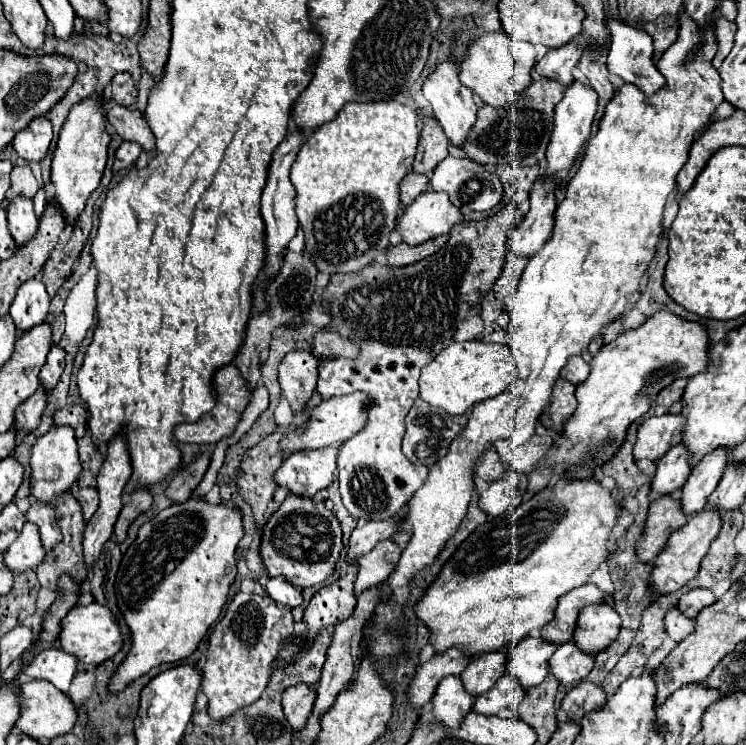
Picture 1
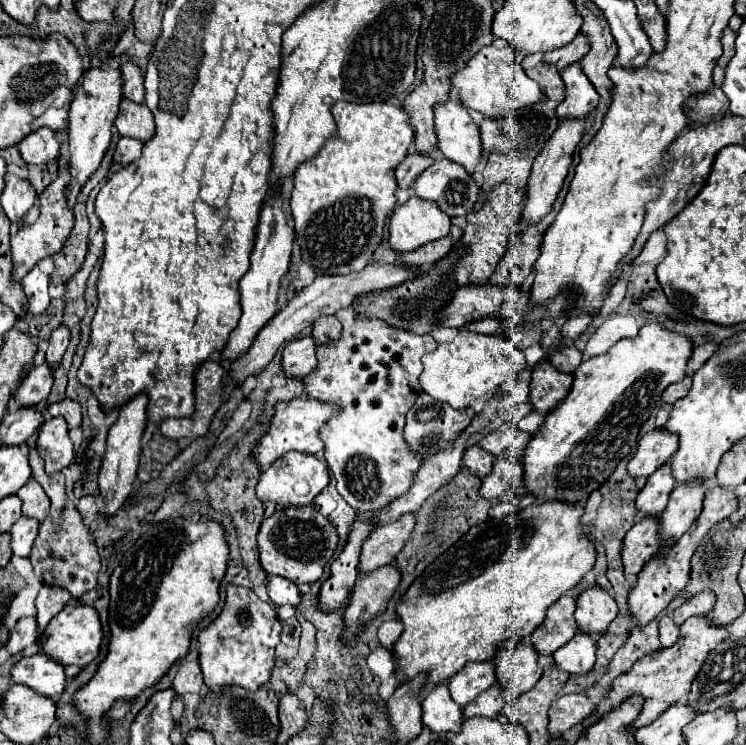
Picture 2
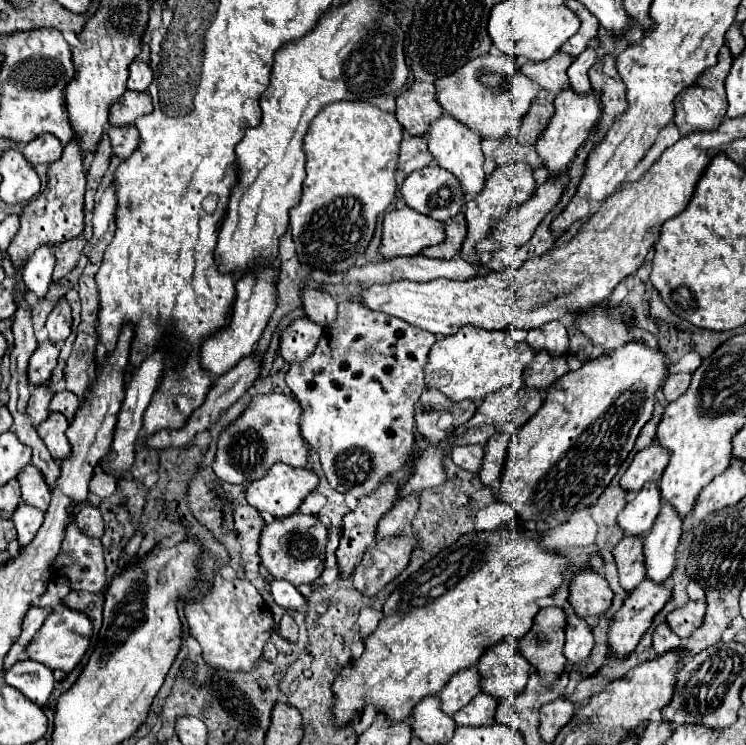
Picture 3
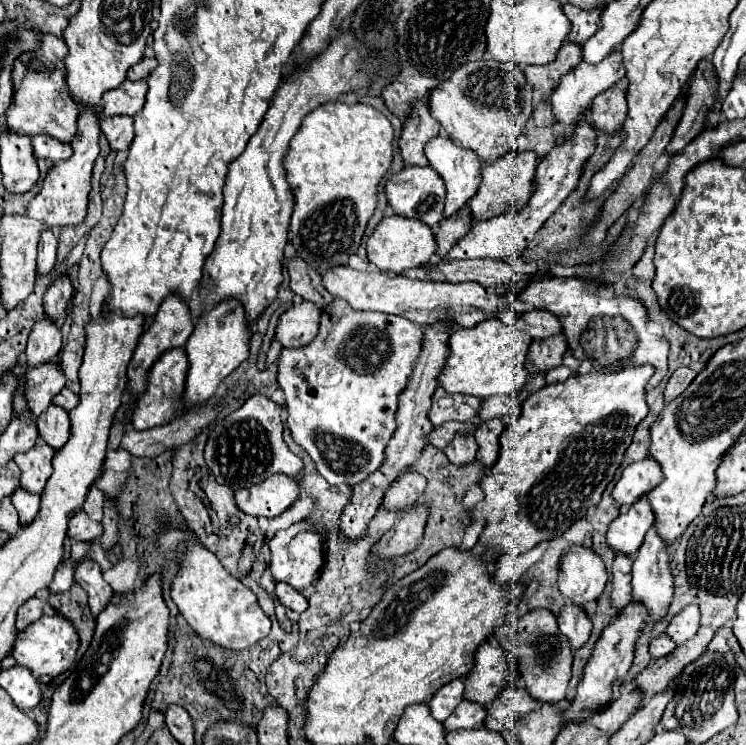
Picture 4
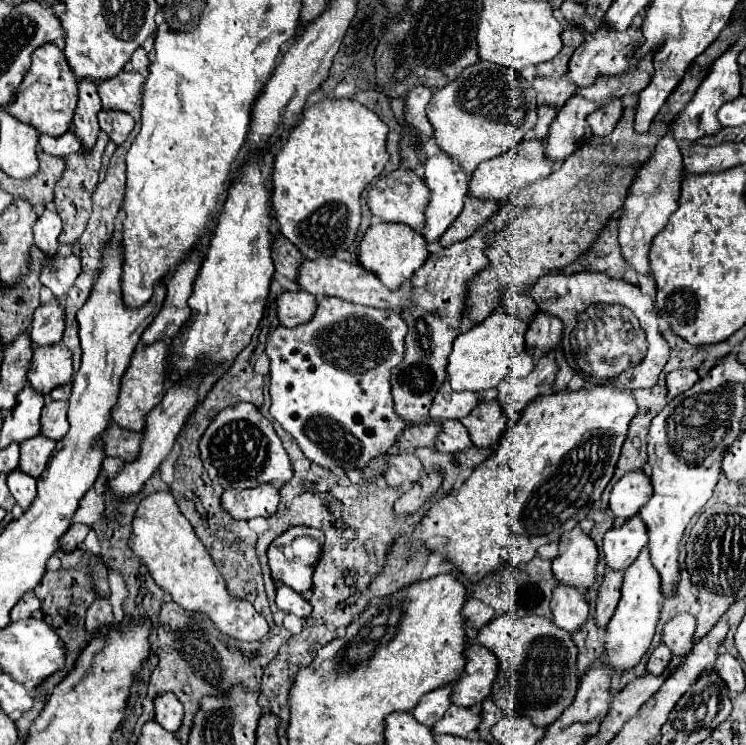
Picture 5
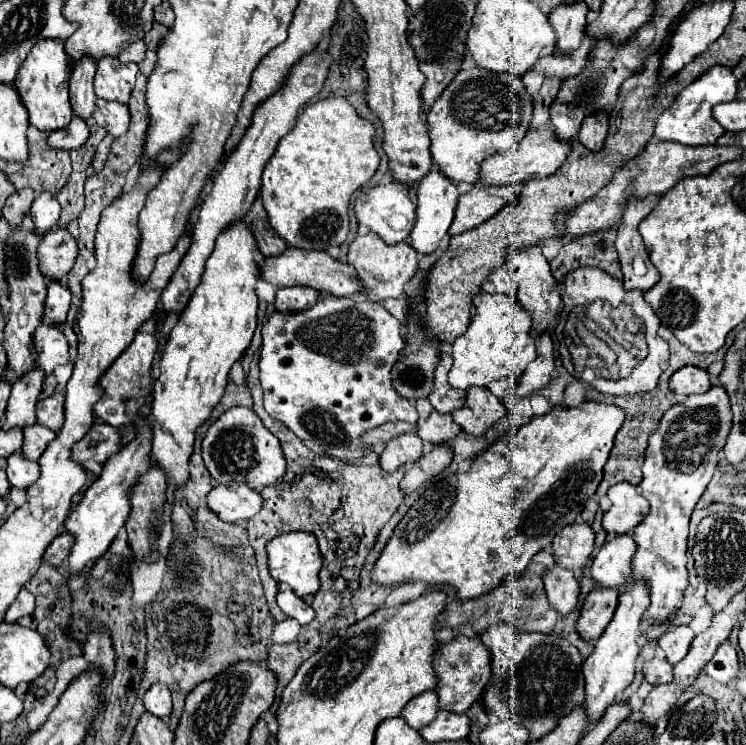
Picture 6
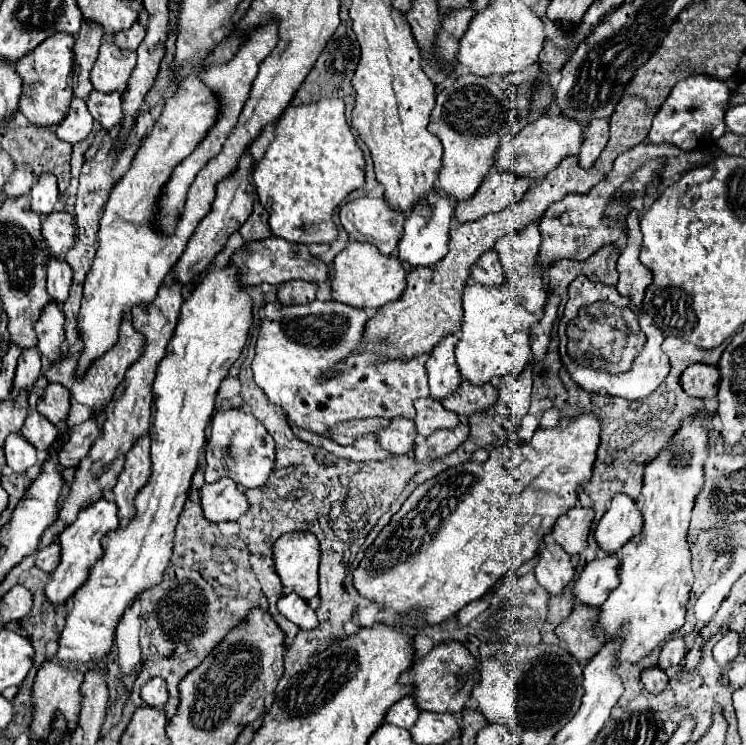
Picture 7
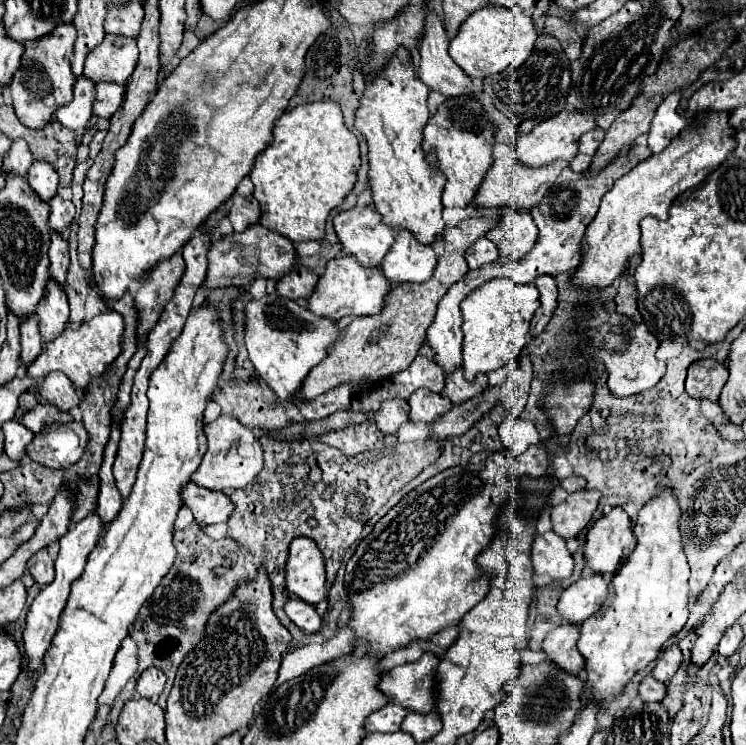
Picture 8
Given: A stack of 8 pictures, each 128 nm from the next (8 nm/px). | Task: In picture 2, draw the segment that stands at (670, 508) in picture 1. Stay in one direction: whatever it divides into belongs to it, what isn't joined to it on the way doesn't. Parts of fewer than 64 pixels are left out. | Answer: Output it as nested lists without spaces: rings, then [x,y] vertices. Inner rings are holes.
[[[642,516],[624,536],[622,562],[626,576],[638,574],[660,548],[660,516]]]

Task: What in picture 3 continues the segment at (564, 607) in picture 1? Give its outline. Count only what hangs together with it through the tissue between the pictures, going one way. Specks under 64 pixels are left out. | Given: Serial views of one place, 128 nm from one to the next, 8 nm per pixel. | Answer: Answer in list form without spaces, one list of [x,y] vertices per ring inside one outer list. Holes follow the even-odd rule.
[[[542,608],[534,618],[532,630],[518,642],[520,654],[530,660],[530,664],[540,672],[540,676],[544,676],[544,684],[548,688],[568,664],[562,652],[566,620],[568,616],[562,608]]]

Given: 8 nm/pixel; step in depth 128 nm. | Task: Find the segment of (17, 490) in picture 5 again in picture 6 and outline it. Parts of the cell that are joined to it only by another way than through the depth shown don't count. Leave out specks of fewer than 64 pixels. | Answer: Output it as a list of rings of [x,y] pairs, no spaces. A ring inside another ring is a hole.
[[[12,454],[12,458],[8,458],[8,482],[14,486],[14,488],[20,488],[20,490],[28,490],[40,476],[40,468],[38,464],[32,464],[30,460],[24,460],[22,454]]]

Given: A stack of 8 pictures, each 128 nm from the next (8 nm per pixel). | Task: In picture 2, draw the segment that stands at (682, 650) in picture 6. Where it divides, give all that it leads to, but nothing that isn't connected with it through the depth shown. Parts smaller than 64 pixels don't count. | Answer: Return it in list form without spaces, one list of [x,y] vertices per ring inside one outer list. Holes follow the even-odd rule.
[[[702,590],[698,594],[694,594],[692,598],[688,598],[680,608],[674,610],[672,618],[674,622],[680,626],[684,624],[684,620],[688,620],[690,616],[698,616],[698,614],[708,614],[716,604],[716,594],[712,590]]]

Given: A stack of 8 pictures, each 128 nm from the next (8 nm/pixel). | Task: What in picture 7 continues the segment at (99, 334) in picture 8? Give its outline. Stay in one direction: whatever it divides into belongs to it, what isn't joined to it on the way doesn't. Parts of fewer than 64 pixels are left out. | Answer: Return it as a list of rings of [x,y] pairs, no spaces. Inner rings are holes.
[[[128,312],[128,316],[124,316],[124,324],[122,324],[122,328],[120,328],[120,340],[118,340],[118,344],[116,344],[114,348],[110,348],[108,354],[104,354],[100,360],[94,360],[94,362],[92,362],[92,368],[88,368],[88,372],[86,372],[86,376],[84,376],[82,380],[78,380],[76,374],[74,374],[78,354],[76,354],[74,358],[70,358],[70,360],[58,360],[58,362],[54,362],[52,368],[50,368],[44,376],[46,376],[50,382],[64,384],[64,386],[70,390],[72,398],[78,400],[80,404],[90,406],[92,410],[104,414],[104,408],[106,408],[106,406],[110,404],[110,400],[114,398],[114,392],[116,392],[118,384],[124,380],[126,370],[144,354],[144,344],[146,344],[146,342],[144,342],[144,334],[140,334],[140,332],[132,326],[132,316],[130,316],[130,312]]]

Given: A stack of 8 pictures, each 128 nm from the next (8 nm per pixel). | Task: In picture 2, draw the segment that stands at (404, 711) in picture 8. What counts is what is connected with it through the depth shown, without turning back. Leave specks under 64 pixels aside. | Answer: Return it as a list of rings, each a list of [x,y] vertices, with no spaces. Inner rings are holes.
[[[492,660],[468,662],[460,672],[456,672],[448,680],[448,688],[452,700],[456,700],[460,706],[466,706],[494,682],[496,682],[496,664]]]

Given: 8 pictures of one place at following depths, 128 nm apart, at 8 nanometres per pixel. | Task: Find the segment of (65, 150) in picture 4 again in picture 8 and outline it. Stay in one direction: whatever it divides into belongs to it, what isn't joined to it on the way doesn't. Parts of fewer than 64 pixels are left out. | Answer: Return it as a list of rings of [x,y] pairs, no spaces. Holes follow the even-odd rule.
[[[82,76],[74,84],[72,102],[56,112],[56,120],[64,128],[72,128],[74,132],[84,130],[92,116],[92,96],[94,96],[94,84],[92,84],[92,80]]]

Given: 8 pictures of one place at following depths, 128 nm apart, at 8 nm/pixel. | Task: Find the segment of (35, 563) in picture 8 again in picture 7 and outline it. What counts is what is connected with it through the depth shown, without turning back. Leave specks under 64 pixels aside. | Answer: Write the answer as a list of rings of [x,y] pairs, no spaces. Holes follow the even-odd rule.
[[[52,542],[50,546],[42,548],[36,554],[36,566],[42,568],[44,572],[54,572],[58,564],[60,564],[60,544],[58,542]]]

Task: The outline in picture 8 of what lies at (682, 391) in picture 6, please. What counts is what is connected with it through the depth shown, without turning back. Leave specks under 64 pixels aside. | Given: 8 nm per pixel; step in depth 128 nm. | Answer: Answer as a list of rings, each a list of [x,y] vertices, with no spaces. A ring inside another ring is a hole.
[[[698,360],[690,364],[686,376],[686,392],[692,398],[718,400],[720,390],[728,380],[728,368],[716,360]]]

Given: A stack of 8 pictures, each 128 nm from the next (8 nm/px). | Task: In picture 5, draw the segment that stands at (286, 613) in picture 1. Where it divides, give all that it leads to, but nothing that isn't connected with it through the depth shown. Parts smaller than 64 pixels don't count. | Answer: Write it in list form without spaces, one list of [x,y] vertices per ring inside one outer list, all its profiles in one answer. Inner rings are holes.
[[[154,492],[146,496],[134,516],[130,548],[144,560],[156,584],[170,594],[170,598],[188,612],[200,612],[228,638],[242,642],[256,642],[270,630],[266,618],[254,610],[248,600],[236,598],[228,592],[222,574],[212,556],[198,540],[190,522],[176,508],[170,492]]]

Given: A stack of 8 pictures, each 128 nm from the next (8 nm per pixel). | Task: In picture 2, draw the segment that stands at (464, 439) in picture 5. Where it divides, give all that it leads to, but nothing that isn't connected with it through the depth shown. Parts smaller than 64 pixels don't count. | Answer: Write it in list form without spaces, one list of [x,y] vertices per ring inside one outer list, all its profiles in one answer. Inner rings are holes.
[[[470,446],[464,456],[462,456],[462,462],[464,466],[478,478],[486,478],[490,472],[492,472],[492,462],[494,462],[494,456],[486,450],[482,450],[480,446]]]

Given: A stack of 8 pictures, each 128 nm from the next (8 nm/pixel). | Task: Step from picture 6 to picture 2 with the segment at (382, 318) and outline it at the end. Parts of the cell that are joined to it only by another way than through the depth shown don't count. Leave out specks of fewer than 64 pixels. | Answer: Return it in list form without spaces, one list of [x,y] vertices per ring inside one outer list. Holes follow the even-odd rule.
[[[354,308],[336,314],[342,320],[342,338],[336,344],[316,348],[318,368],[304,378],[310,398],[342,406],[342,414],[328,422],[324,432],[324,458],[338,480],[340,496],[356,512],[378,512],[396,498],[404,496],[414,484],[420,462],[404,444],[402,430],[406,412],[420,394],[418,376],[422,374],[422,356],[436,350],[436,340],[388,328],[376,318],[356,318]]]

